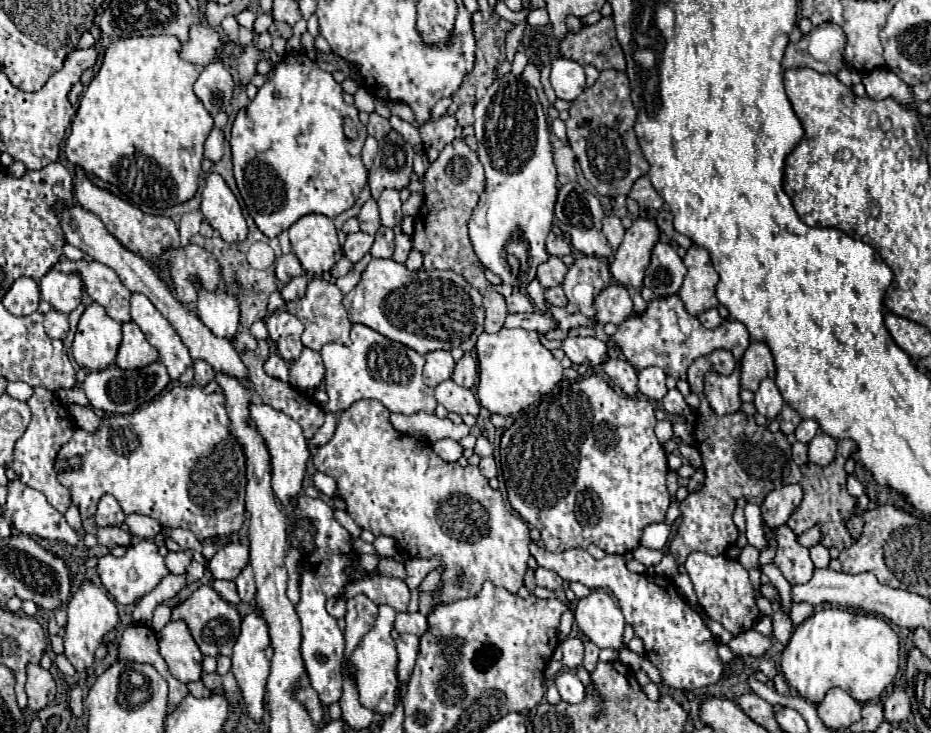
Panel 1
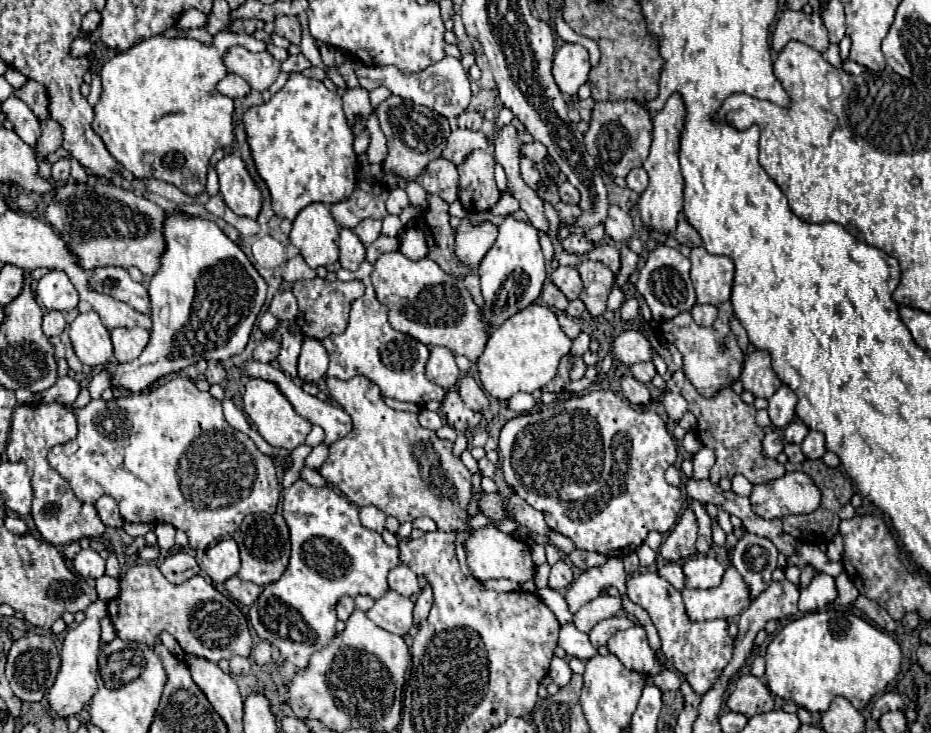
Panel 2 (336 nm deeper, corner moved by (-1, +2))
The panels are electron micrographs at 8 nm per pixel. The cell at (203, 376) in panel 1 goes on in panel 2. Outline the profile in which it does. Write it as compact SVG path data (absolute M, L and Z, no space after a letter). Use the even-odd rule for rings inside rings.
M210 360L210 362L208 362L208 370L206 370L204 376L206 376L206 380L208 380L210 384L220 384L220 382L226 378L226 370L222 368L220 362Z

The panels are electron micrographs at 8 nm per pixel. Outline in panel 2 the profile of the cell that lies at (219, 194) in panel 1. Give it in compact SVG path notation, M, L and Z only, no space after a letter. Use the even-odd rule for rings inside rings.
M228 154L216 164L220 180L220 196L224 204L244 218L256 218L260 212L260 190L256 188L252 176L248 174L242 158L238 154Z

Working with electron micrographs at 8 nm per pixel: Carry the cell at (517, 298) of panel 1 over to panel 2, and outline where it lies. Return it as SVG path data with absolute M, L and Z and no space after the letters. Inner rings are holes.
M470 272L470 274L464 276L462 282L464 282L464 286L470 290L472 300L474 300L478 306L484 306L484 298L482 298L482 292L480 292L480 276L474 274L474 272Z

